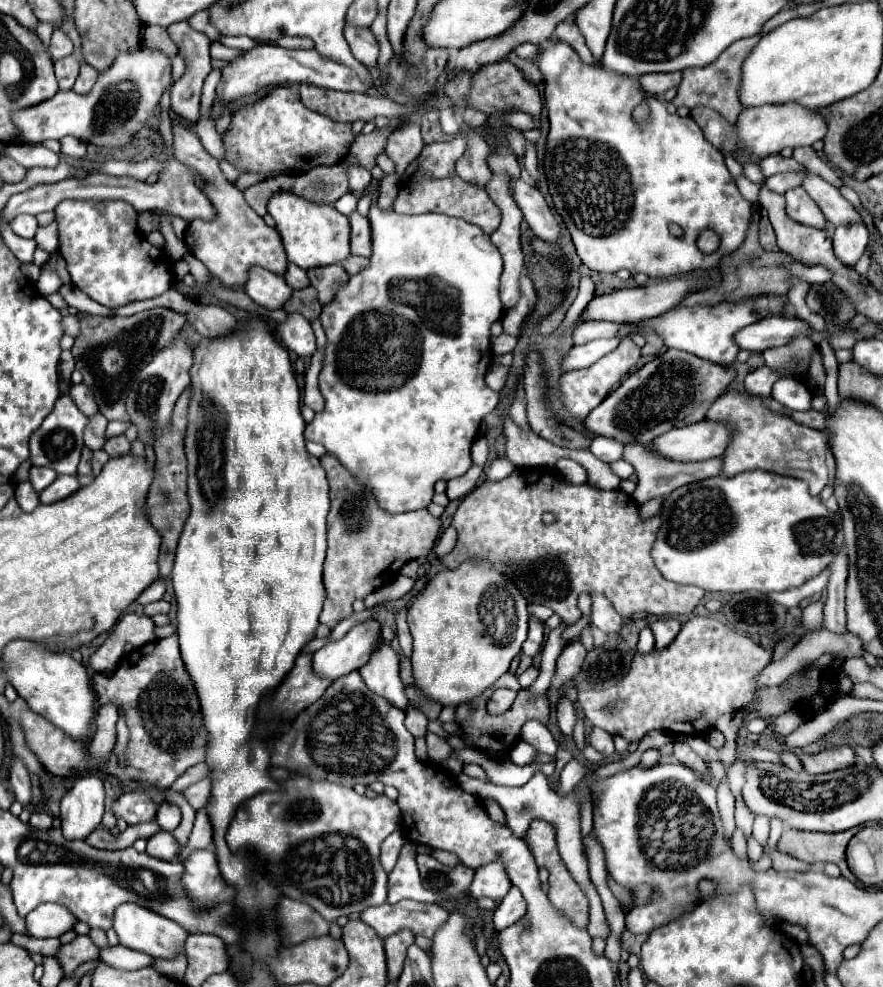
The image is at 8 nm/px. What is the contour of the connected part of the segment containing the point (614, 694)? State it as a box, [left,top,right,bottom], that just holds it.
[579,617,771,741]

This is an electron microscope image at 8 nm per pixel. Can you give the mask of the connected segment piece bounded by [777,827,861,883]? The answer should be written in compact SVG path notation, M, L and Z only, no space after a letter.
M861 827L843 831L843 833L799 833L795 829L787 829L777 849L793 855L805 863L835 863L841 869L841 875L853 883L857 883L855 875L849 871L845 863L845 849L849 839L859 831Z

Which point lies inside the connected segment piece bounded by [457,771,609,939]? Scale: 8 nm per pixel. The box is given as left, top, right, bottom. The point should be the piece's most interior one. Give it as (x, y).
(535, 800)

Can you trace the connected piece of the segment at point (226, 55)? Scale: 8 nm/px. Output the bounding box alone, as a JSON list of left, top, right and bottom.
[211,41,239,61]

